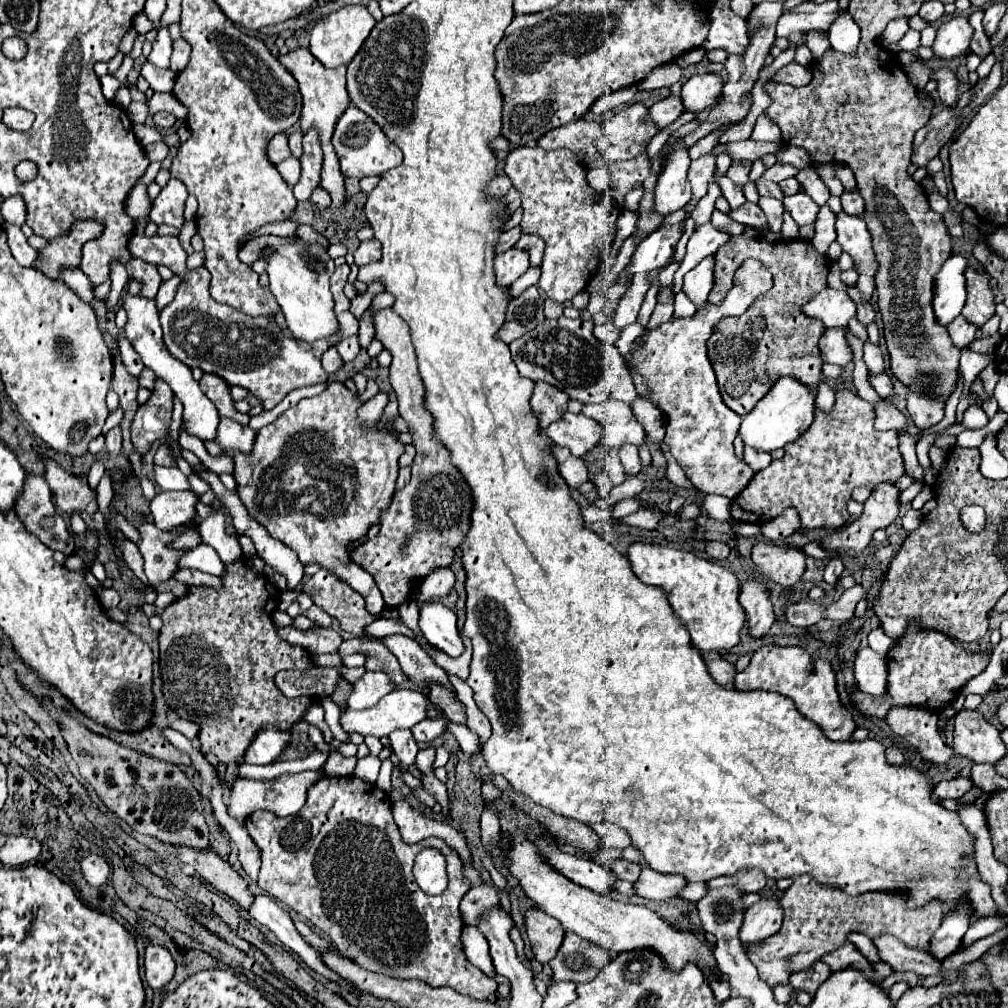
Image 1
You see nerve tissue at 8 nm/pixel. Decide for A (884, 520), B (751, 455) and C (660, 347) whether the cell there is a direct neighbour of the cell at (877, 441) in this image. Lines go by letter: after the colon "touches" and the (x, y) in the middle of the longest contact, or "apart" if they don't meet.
A: touches (842, 527)
B: touches (764, 467)
C: touches (743, 488)

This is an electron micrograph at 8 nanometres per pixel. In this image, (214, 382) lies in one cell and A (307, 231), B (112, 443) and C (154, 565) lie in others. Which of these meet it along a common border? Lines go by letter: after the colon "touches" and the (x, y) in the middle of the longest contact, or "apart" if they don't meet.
A: apart
B: apart
C: apart

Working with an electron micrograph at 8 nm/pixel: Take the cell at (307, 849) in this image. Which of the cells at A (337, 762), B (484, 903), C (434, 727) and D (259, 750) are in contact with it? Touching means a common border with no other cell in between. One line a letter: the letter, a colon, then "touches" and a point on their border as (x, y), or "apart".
A: touches (339, 776)
B: touches (459, 904)
C: apart
D: apart

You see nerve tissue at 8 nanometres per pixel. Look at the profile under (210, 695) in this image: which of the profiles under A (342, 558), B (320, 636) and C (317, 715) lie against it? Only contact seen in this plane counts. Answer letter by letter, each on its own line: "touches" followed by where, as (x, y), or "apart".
A: apart
B: touches (291, 643)
C: touches (306, 709)

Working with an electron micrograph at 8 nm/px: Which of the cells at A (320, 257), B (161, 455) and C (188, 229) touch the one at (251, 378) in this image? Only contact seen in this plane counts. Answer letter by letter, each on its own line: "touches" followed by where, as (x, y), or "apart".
A: touches (334, 314)
B: apart
C: touches (181, 246)

